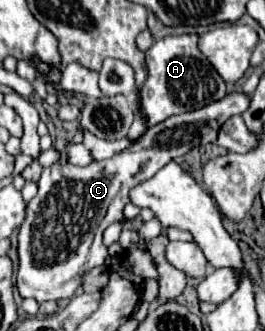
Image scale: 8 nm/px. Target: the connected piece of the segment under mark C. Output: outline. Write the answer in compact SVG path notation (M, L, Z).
M237 91L227 95L221 101L215 101L211 105L205 105L197 111L183 113L169 117L145 131L137 141L133 141L125 151L119 155L105 159L105 161L93 161L87 167L71 165L71 163L53 163L51 167L45 167L39 179L39 193L27 203L27 215L23 225L19 227L17 237L17 255L19 255L19 269L17 269L17 289L21 297L33 297L39 303L47 299L69 299L81 285L81 275L93 267L101 267L105 259L109 257L107 247L101 243L101 235L107 225L117 223L123 219L123 207L129 203L129 191L131 187L137 187L139 183L151 179L161 167L165 167L175 157L185 155L189 149L197 147L201 139L207 143L215 143L217 131L221 123L225 123L233 115L241 115L245 107L249 105L249 95Z

